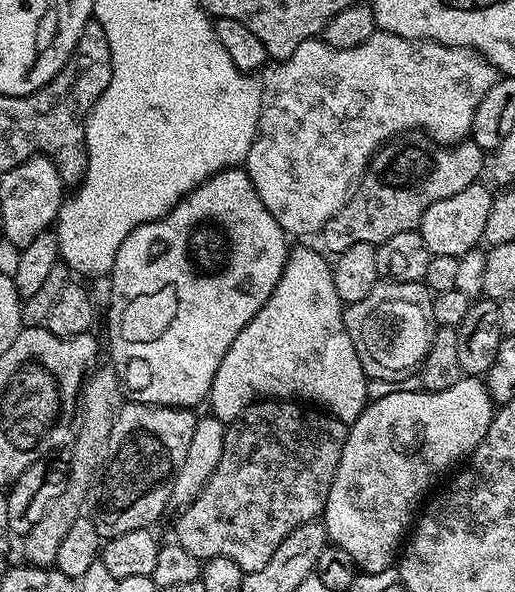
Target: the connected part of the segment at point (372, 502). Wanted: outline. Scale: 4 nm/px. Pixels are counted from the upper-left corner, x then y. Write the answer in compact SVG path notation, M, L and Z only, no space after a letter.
M475 375L460 377L457 383L453 383L453 387L445 387L445 391L397 391L368 403L361 411L358 419L350 422L347 438L345 439L345 447L341 451L341 463L337 463L337 475L333 479L333 487L329 487L327 506L323 508L321 514L321 524L327 531L328 542L336 545L341 551L345 551L349 555L349 559L353 559L355 566L362 570L362 572L372 573L373 571L385 571L392 568L396 564L397 554L400 552L401 546L404 544L405 538L408 536L421 506L424 504L425 498L432 492L431 485L436 484L435 486L438 486L440 484L440 482L438 483L439 476L446 469L452 468L451 470L454 470L456 468L454 465L458 461L463 463L470 458L473 450L479 446L481 439L489 431L492 416L493 402L489 391L486 384Z

